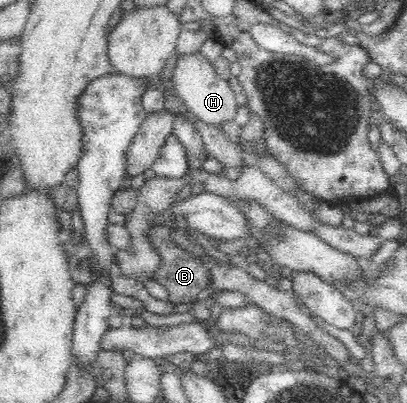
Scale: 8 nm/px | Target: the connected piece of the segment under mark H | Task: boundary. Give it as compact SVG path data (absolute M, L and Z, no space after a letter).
M200 52L192 54L179 54L176 68L174 68L174 93L184 101L185 107L200 122L215 126L222 131L224 122L232 122L238 112L238 101L236 95L227 81L218 76L213 64L206 60Z

